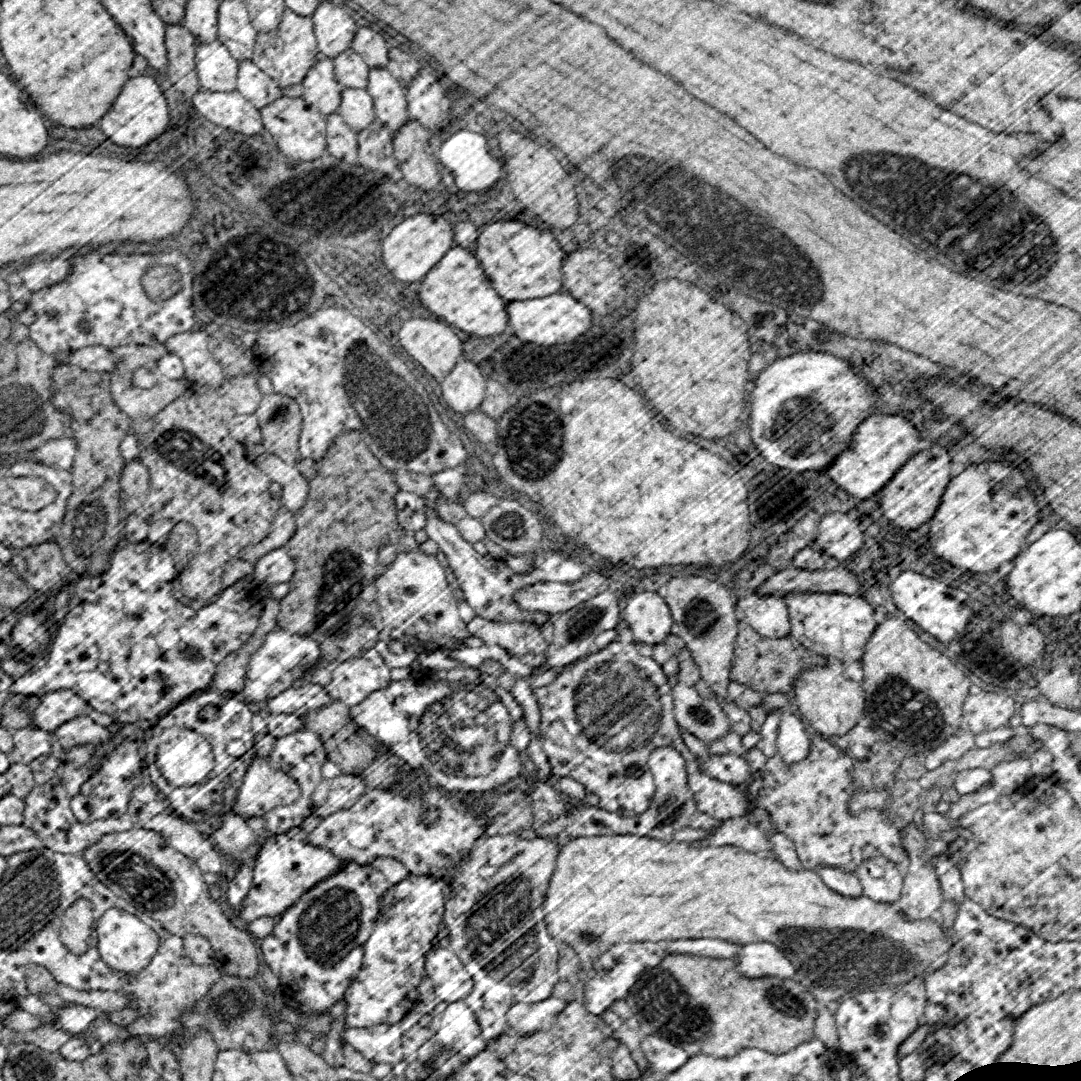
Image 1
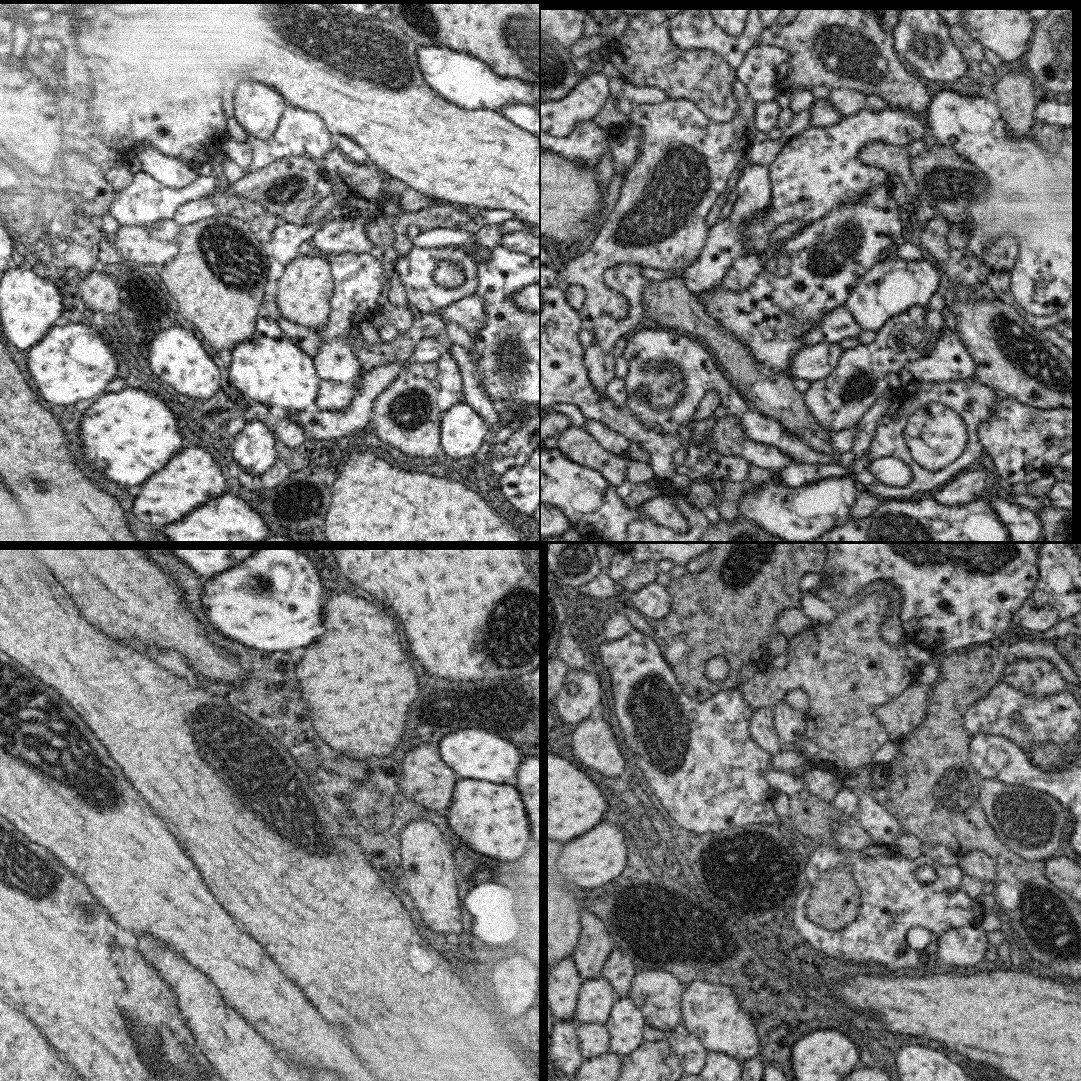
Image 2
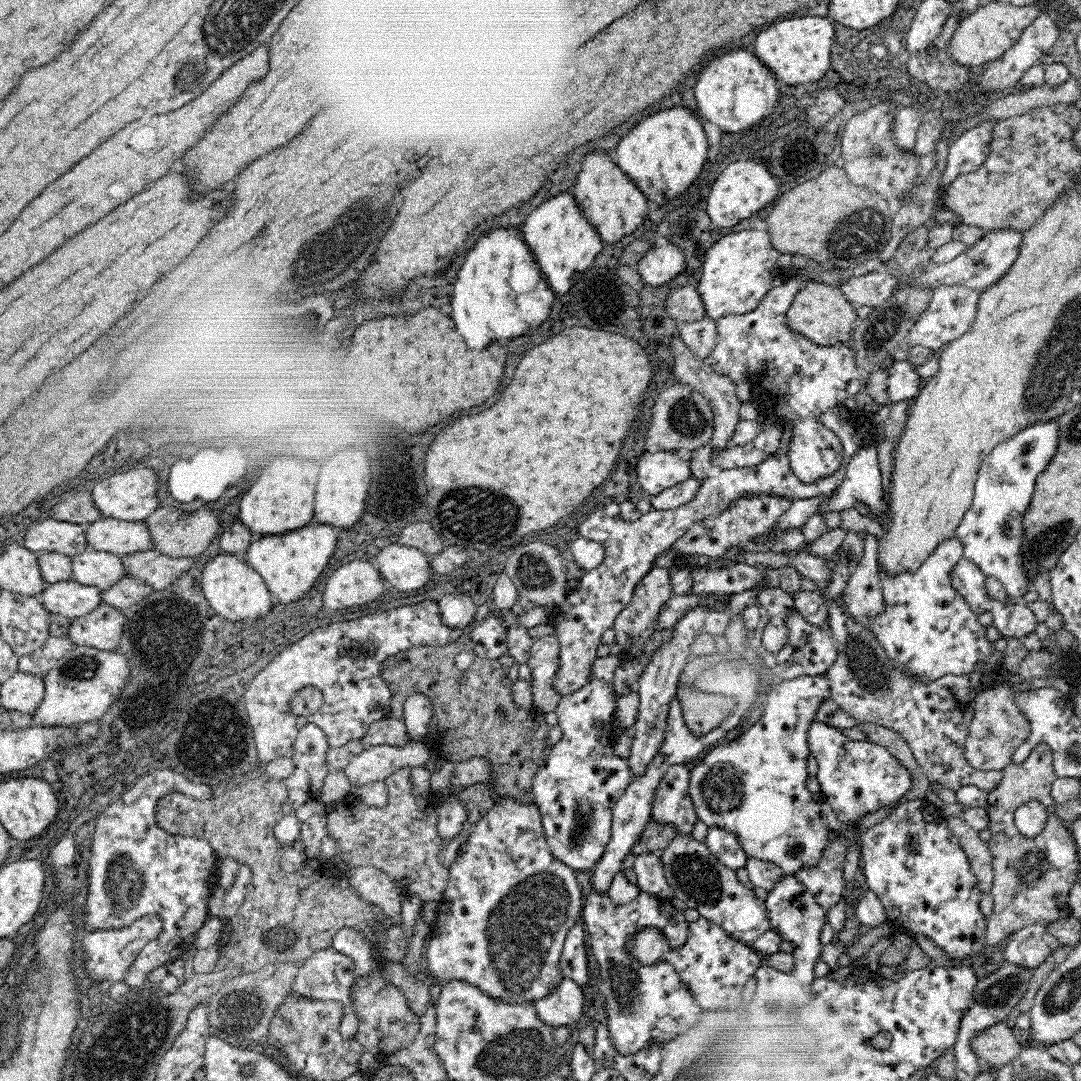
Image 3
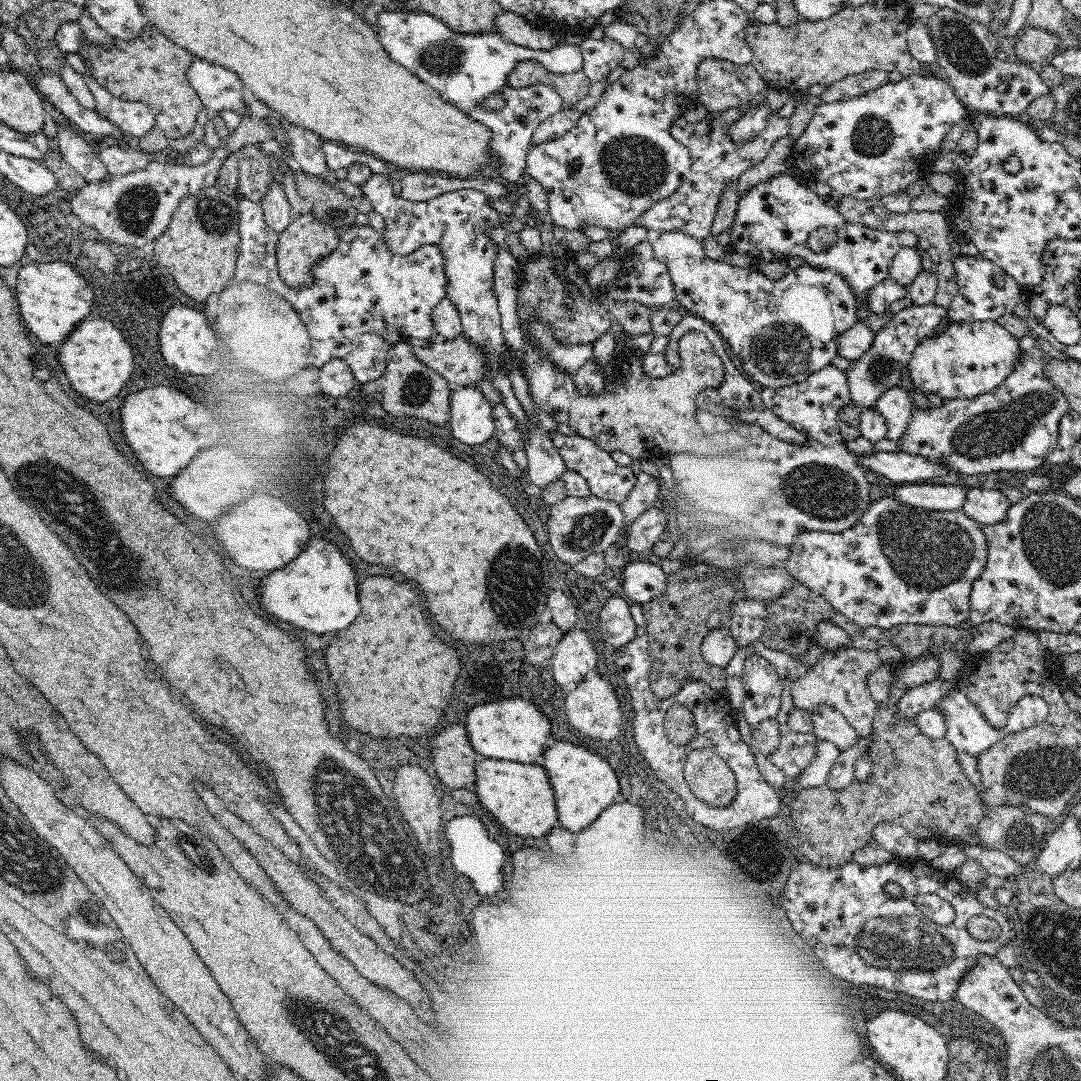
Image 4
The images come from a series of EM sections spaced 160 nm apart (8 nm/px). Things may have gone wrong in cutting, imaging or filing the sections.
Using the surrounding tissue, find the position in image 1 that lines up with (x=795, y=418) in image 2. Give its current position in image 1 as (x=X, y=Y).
(x=325, y=741)

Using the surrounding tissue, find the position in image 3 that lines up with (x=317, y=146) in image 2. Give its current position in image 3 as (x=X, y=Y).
(x=945, y=332)

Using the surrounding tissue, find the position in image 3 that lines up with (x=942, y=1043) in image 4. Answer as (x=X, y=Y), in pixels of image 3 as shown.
(x=25, y=925)

